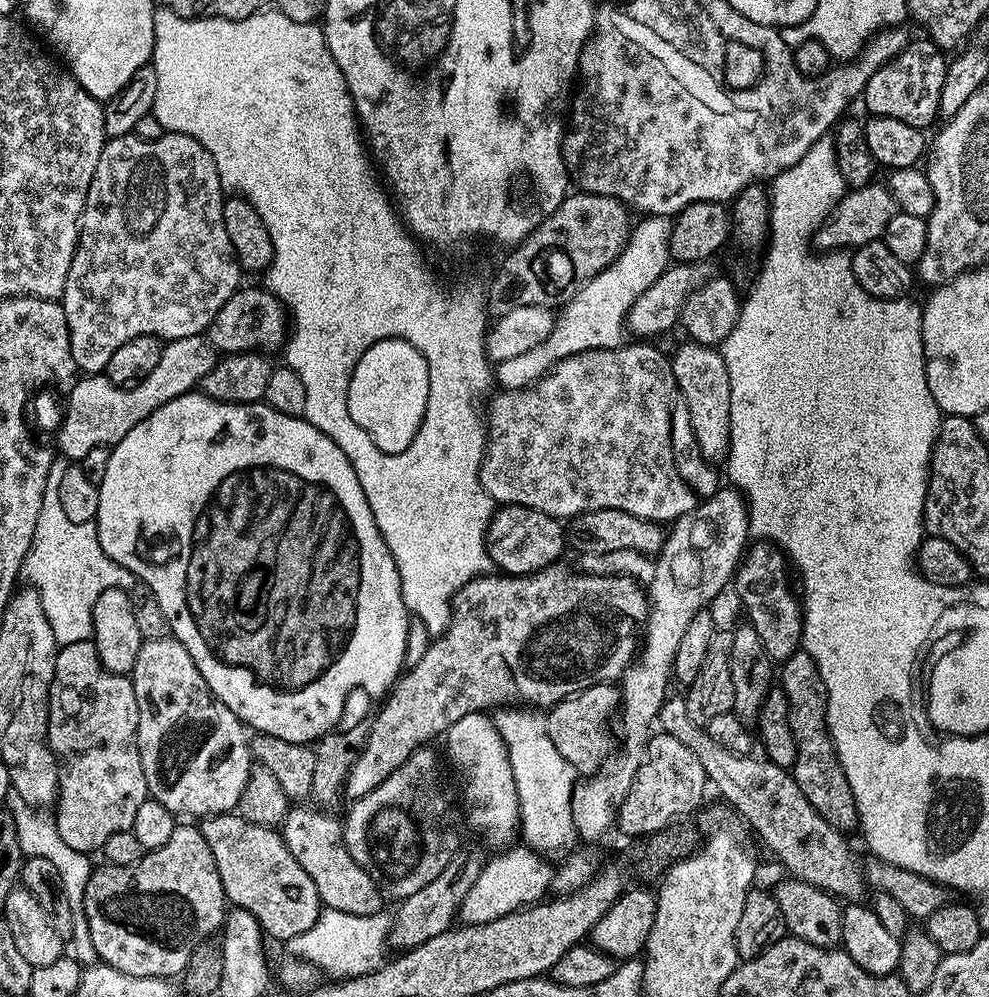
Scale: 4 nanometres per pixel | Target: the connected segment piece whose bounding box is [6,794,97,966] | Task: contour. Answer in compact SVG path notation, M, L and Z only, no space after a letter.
M15 794L9 795L6 803L8 803L6 804L7 811L11 812L14 818L14 826L18 828L18 842L25 857L46 858L58 869L58 874L62 874L62 890L70 902L70 914L74 917L70 948L75 959L79 960L81 965L91 965L97 959L97 954L94 950L94 942L90 942L90 930L84 909L84 891L86 882L90 882L90 874L94 867L93 857L87 852L79 852L73 850L71 846L66 846L66 842L62 842L62 834L58 834L55 823L49 817L47 820L44 817L47 815L41 809L31 808L22 797Z

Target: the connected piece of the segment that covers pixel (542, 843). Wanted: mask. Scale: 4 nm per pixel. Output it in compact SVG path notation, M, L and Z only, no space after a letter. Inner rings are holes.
M504 706L495 713L496 729L508 747L510 770L514 770L514 786L520 803L522 838L533 852L563 853L571 840L577 839L572 813L572 795L578 783L578 773L548 737L548 718L543 711L527 706Z

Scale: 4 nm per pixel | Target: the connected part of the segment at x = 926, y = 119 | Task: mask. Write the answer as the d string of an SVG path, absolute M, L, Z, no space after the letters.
M913 39L907 48L879 68L868 80L862 93L862 101L864 100L872 116L898 118L898 122L906 122L906 126L928 130L932 123L937 123L940 115L938 100L942 98L942 82L946 82L947 69L945 53L931 40Z

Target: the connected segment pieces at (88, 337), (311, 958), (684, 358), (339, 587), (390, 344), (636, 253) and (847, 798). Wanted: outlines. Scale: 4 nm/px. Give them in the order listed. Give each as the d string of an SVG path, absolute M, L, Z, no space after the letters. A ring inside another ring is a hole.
M170 132L157 140L143 140L133 134L113 136L105 143L98 158L98 166L94 170L94 178L90 182L90 190L86 194L84 212L80 215L80 237L76 243L74 258L70 262L70 274L66 278L62 297L66 326L70 330L70 350L81 373L103 373L104 367L110 362L110 354L114 354L118 346L130 342L130 338L159 336L161 340L167 342L187 336L198 336L207 330L214 314L222 310L226 300L242 284L240 280L242 269L240 263L236 261L230 234L226 234L226 222L222 222L222 206L225 199L226 192L220 187L220 175L214 166L212 156L194 138L183 136L181 132Z
M333 908L321 911L320 917L306 930L306 934L298 934L287 941L291 955L297 960L305 960L321 973L337 972L340 978L370 974L385 963L384 948L390 931L389 917L384 914L375 916L359 916L346 914Z
M684 342L678 348L670 356L675 391L686 402L686 410L690 410L690 426L694 426L704 457L713 462L723 461L730 446L730 374L726 374L726 362L711 344Z
M193 390L185 396L174 398L174 402L166 402L166 406L158 406L158 410L154 410L154 414L150 414L150 418L138 422L138 426L134 426L134 430L130 430L126 434L126 438L122 438L122 442L112 445L111 450L110 462L106 465L106 478L102 478L102 482L98 485L100 497L98 498L98 514L94 521L98 542L102 542L102 550L106 550L106 554L111 560L132 571L133 577L139 583L150 586L150 590L158 598L158 606L162 610L162 614L166 614L166 622L171 635L179 644L186 646L186 650L190 654L190 658L194 658L202 678L206 678L208 689L211 690L212 695L220 699L233 714L240 717L249 729L256 728L252 730L265 736L286 738L286 742L311 745L326 735L327 732L333 731L341 723L341 721L339 722L340 715L344 712L344 703L348 700L348 692L354 691L355 688L365 688L370 695L383 697L391 689L405 667L404 655L408 652L408 620L410 621L408 607L405 606L402 598L398 566L378 530L376 519L370 510L370 502L362 490L362 482L358 482L358 474L354 474L354 466L350 466L350 458L346 458L346 454L342 454L338 445L330 438L326 438L326 434L322 434L322 430L318 430L303 416L282 414L263 402L227 404L221 400L212 400L199 390Z
M380 337L373 346L357 356L354 372L348 372L346 410L358 426L366 430L382 452L398 455L412 442L423 420L430 392L430 374L420 372L419 364L426 365L426 358L418 346L406 339Z
M645 215L635 225L628 245L614 263L606 266L593 280L588 280L574 294L574 298L559 309L556 325L544 339L542 352L553 361L565 360L579 352L593 352L599 348L619 348L626 340L626 321L630 306L670 267L668 239L672 220L666 216ZM625 336L625 337L624 337Z
M797 650L788 660L783 661L781 668L784 669L780 672L778 686L786 694L786 702L790 706L790 730L794 730L794 742L798 746L796 765L790 772L802 794L830 826L839 830L855 829L858 817L854 794L846 782L846 774L836 756L836 747L832 744L832 735L828 732L828 695L814 658L809 652Z

